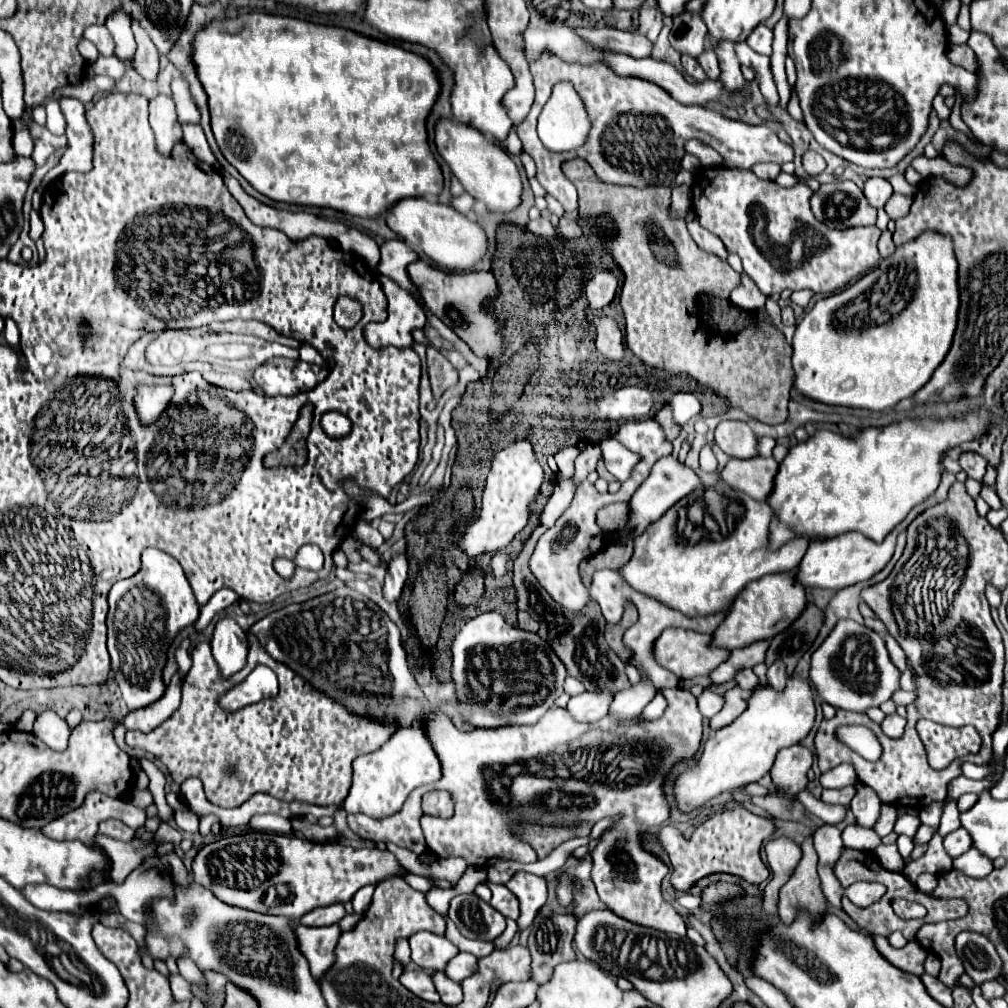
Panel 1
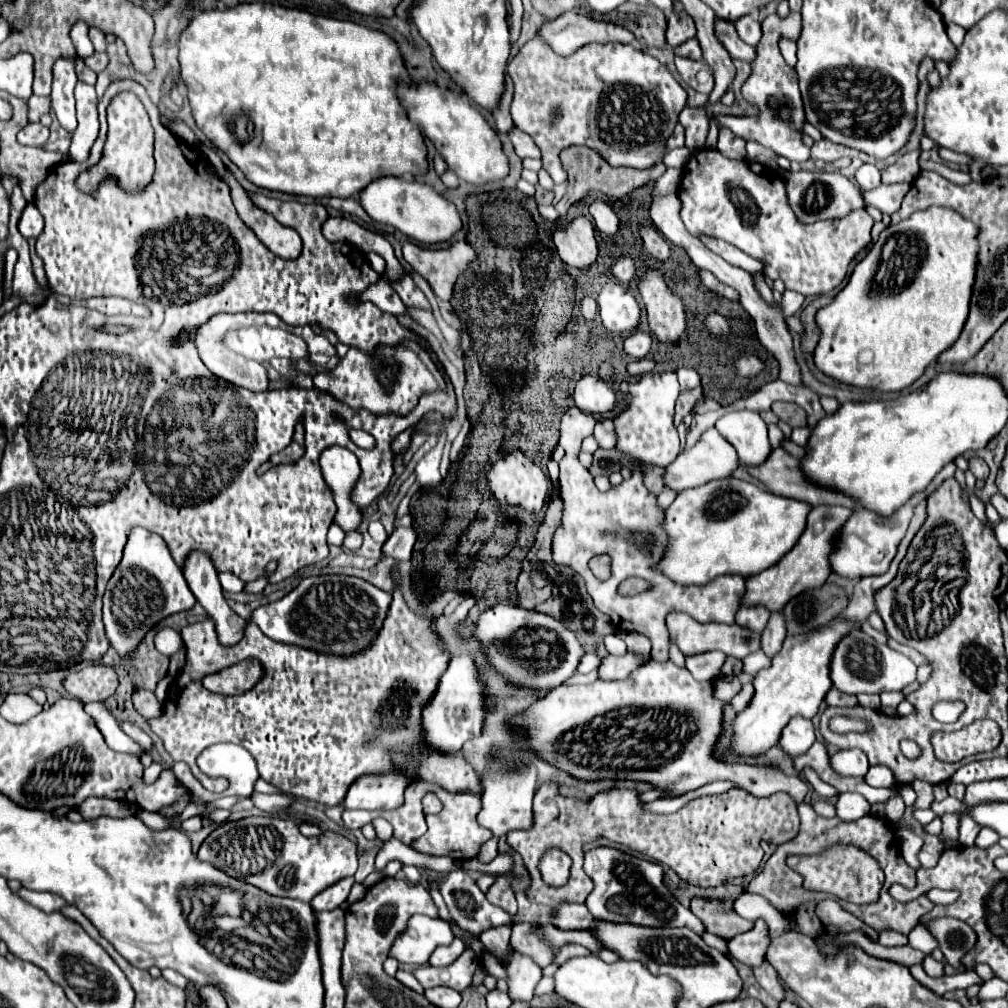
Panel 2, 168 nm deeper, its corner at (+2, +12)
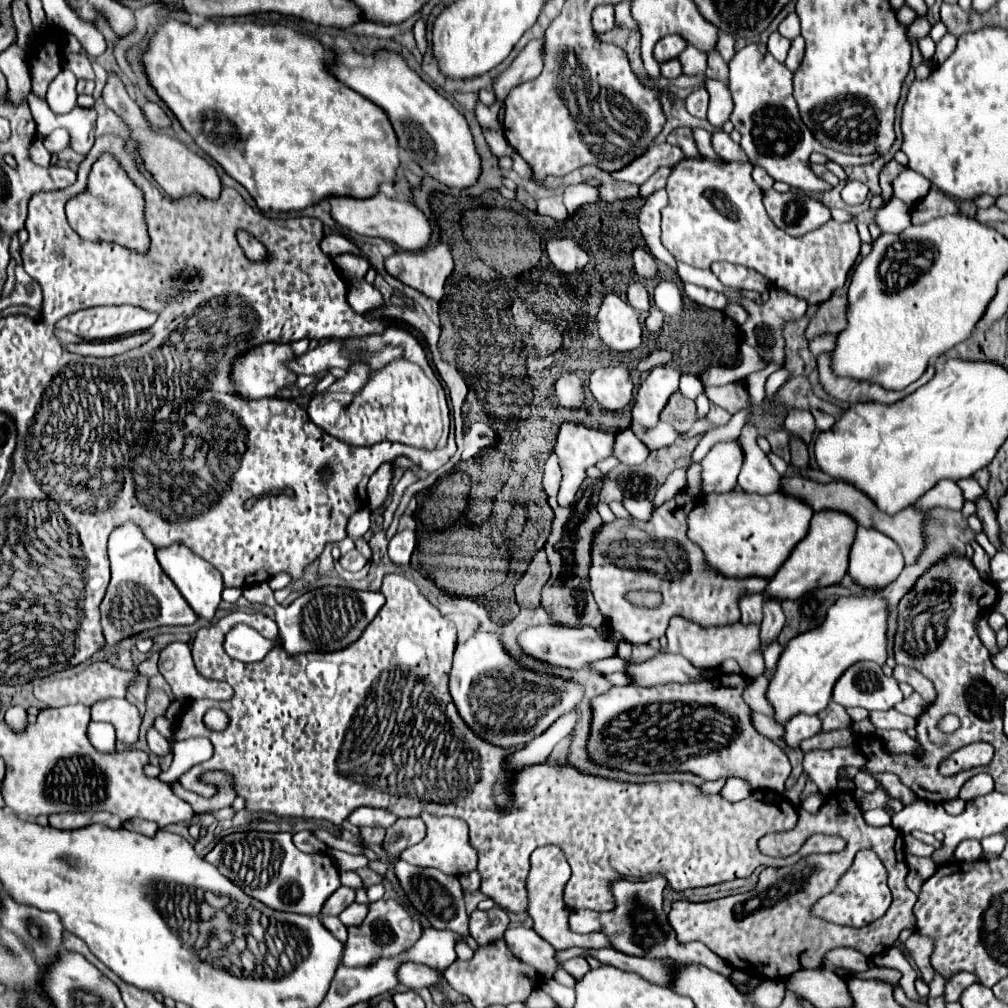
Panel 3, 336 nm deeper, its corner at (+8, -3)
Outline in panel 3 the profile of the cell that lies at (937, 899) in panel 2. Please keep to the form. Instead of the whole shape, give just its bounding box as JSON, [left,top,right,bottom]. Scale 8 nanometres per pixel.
[905,930,935,982]

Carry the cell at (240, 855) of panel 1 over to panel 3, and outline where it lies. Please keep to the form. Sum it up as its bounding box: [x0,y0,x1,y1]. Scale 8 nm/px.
[205,832,341,916]

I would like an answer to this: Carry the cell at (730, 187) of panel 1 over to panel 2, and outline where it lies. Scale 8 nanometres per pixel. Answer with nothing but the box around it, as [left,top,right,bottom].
[677,149,873,297]

